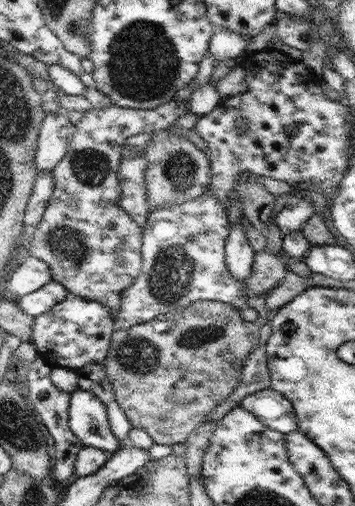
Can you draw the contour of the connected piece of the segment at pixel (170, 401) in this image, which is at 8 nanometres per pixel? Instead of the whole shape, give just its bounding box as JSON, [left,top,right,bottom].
[105,295,268,444]

